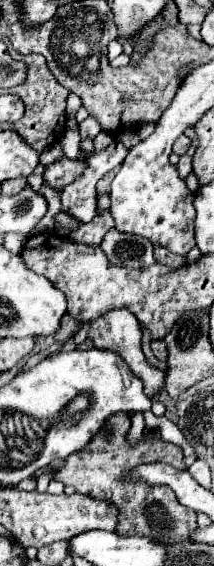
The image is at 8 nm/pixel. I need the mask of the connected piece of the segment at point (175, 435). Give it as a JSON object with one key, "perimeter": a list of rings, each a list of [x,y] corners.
{"perimeter":[[[154,415],[153,425],[154,428],[157,426],[159,427],[160,434],[165,441],[172,442],[180,446],[185,457],[191,456],[198,459],[192,445],[186,440],[186,438],[184,438],[182,431],[173,422],[168,420],[165,416],[156,417]]]}

